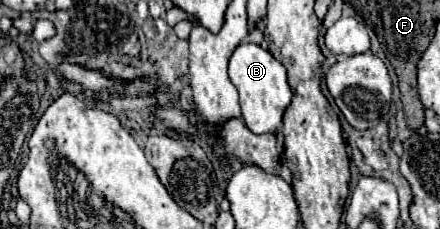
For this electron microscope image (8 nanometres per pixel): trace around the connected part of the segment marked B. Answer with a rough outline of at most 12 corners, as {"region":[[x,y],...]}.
{"region":[[244,42],[228,74],[244,124],[276,134],[292,102],[286,68]]}

